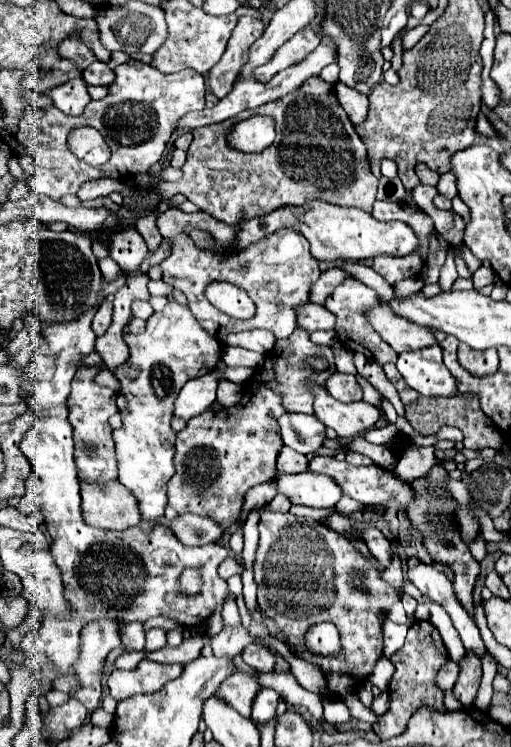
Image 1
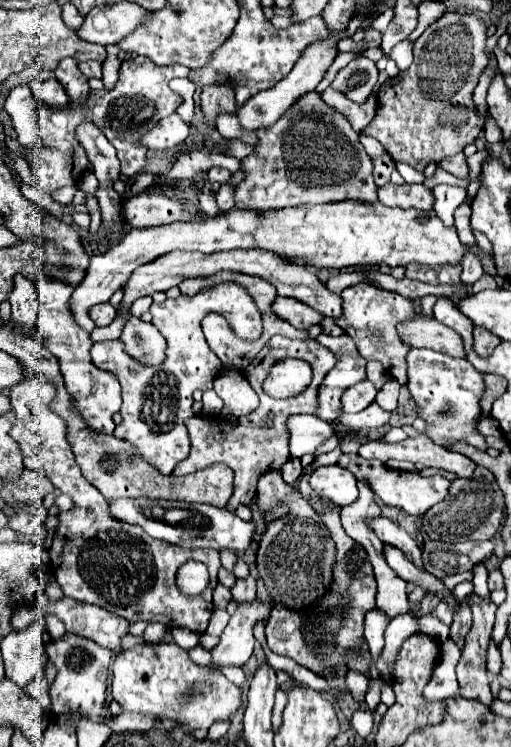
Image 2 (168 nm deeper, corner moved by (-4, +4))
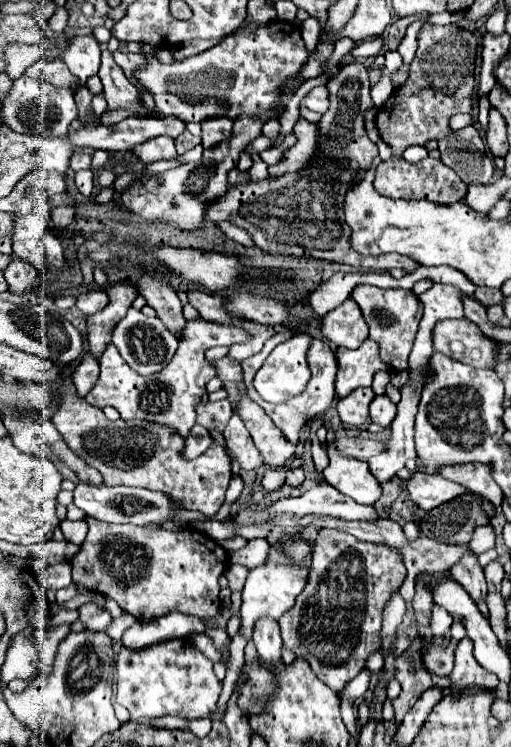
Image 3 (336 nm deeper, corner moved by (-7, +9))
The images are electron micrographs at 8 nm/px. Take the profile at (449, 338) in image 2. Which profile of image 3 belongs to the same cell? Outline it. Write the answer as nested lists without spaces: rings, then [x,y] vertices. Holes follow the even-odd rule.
[[[469,319],[439,321],[433,331],[435,351],[479,369],[495,369],[495,341]]]

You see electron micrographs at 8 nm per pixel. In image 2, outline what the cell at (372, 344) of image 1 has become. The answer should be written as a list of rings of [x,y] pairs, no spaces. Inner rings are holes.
[[[354,284],[350,288],[344,288],[344,292],[340,296],[342,296],[342,306],[344,306],[344,316],[340,316],[340,320],[336,320],[336,324],[348,336],[352,336],[352,340],[364,360],[380,362],[404,386],[408,380],[406,378],[406,354],[408,354],[410,346],[400,342],[400,338],[396,334],[396,324],[404,318],[414,316],[410,300],[396,292],[382,290],[382,288],[376,288],[370,284]]]

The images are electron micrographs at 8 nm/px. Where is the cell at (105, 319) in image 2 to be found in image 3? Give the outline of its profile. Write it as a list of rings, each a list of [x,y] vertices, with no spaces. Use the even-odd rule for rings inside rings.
[[[97,289],[97,291],[87,291],[83,295],[77,297],[77,307],[85,313],[85,315],[93,315],[97,311],[101,311],[105,305],[109,303],[105,289]]]

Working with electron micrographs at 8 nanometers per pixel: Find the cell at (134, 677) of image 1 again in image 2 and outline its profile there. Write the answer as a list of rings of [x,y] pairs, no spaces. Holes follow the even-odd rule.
[[[140,644],[128,650],[122,650],[114,664],[112,664],[112,696],[116,702],[120,702],[124,712],[138,712],[146,716],[168,716],[170,720],[176,720],[180,726],[204,728],[208,730],[218,720],[230,720],[236,710],[242,706],[242,690],[240,686],[232,684],[224,674],[212,672],[208,674],[206,668],[194,664],[186,650],[182,650],[176,644]],[[187,694],[185,699],[183,695]]]

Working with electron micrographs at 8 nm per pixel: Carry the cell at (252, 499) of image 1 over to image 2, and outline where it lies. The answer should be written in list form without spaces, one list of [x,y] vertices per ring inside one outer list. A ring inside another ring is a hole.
[[[290,458],[290,460],[282,466],[280,472],[282,472],[284,482],[294,484],[294,482],[300,478],[300,474],[302,474],[302,462],[300,462],[300,458]]]

